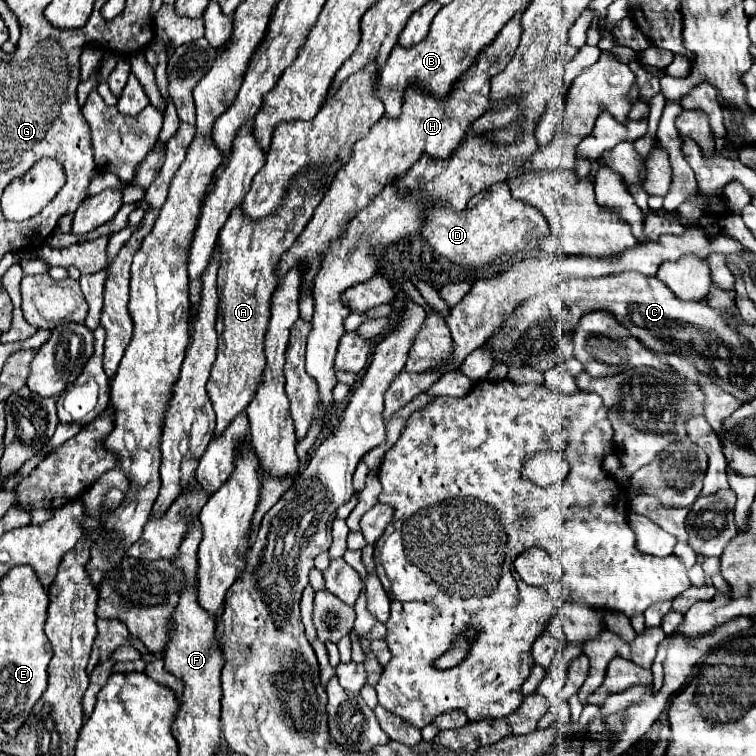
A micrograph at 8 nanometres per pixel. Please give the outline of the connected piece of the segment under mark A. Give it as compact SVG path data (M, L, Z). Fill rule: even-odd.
M301 170L285 195L281 204L281 218L273 222L249 222L249 218L241 218L241 208L233 212L233 218L225 222L221 234L219 234L219 308L217 308L217 362L213 364L211 378L207 382L207 394L211 398L217 424L215 434L221 436L223 430L231 424L231 420L241 414L249 402L253 400L265 372L265 354L263 354L263 342L265 332L269 324L269 308L271 308L271 296L277 286L277 278L273 278L277 270L277 262L281 254L285 254L297 236L303 232L307 222L313 216L313 210L321 202L324 192L319 190L321 184L321 170ZM257 286L261 286L261 296L257 292Z

